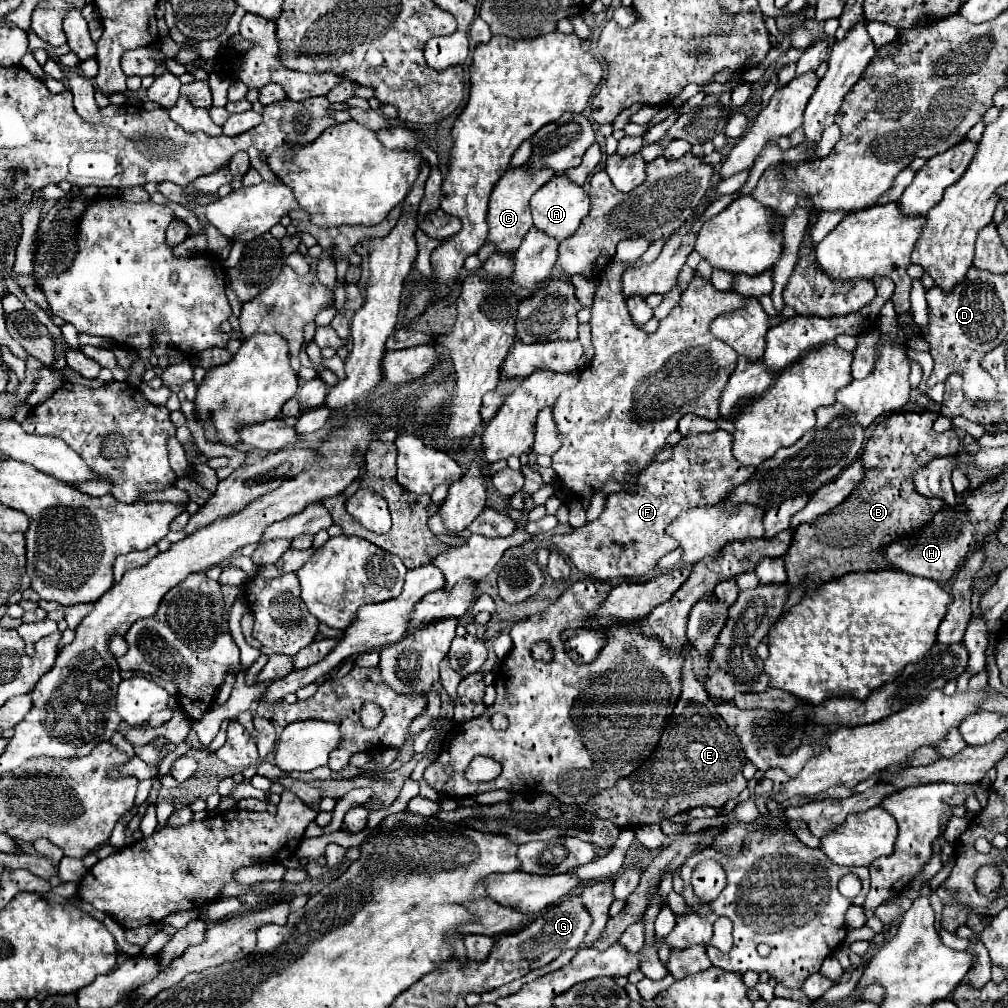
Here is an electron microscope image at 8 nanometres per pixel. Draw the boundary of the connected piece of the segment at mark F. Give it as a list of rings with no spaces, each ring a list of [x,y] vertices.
[[[716,430],[712,434],[686,436],[674,446],[670,460],[652,462],[642,472],[636,494],[608,494],[604,512],[596,520],[570,534],[552,536],[550,548],[556,548],[582,574],[594,580],[610,582],[618,578],[644,578],[656,566],[656,560],[679,546],[665,530],[682,510],[718,504],[730,486],[742,484],[754,470],[754,466],[742,466],[732,456],[732,436],[728,432]]]

